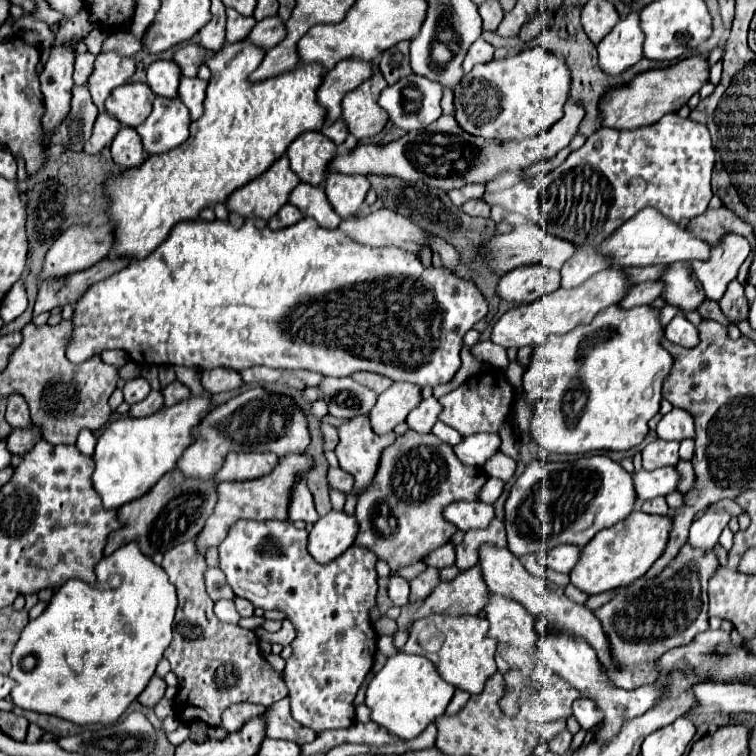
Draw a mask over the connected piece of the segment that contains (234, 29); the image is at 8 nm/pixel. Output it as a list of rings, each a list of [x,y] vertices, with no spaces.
[[[227,9],[227,41],[237,43],[237,41],[245,39],[255,23],[257,21],[253,17],[245,17],[233,9]]]

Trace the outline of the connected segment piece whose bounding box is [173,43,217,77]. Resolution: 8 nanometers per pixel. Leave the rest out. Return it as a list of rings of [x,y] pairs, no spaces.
[[[187,43],[185,47],[181,47],[177,53],[175,53],[175,61],[181,65],[183,69],[183,75],[185,77],[195,77],[201,63],[207,59],[207,57],[213,57],[217,55],[217,51],[209,51],[207,47],[201,47],[199,43]]]

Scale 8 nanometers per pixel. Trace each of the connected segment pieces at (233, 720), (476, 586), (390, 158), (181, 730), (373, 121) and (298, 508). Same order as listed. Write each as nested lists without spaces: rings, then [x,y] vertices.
[[[235,703],[231,705],[225,713],[223,713],[223,727],[227,731],[239,731],[245,721],[253,719],[253,717],[259,717],[263,715],[267,709],[261,707],[261,705],[255,705],[255,703]]]
[[[477,563],[475,567],[469,567],[469,571],[461,571],[453,581],[441,581],[413,619],[427,617],[431,611],[445,611],[449,615],[479,615],[489,603],[489,597],[491,591],[481,575],[481,565]]]
[[[567,101],[563,117],[559,119],[559,123],[549,127],[549,131],[543,131],[537,137],[529,137],[523,141],[509,141],[509,143],[497,143],[497,139],[481,139],[481,137],[469,135],[467,131],[461,131],[453,115],[441,115],[427,129],[409,131],[401,139],[395,139],[387,145],[359,143],[353,151],[337,155],[333,163],[329,163],[329,171],[351,173],[351,175],[353,173],[393,175],[405,181],[423,179],[431,187],[451,191],[467,183],[487,183],[505,171],[525,169],[529,165],[543,161],[547,155],[555,157],[557,151],[561,151],[563,147],[571,143],[583,115],[585,111],[579,105]]]
[[[180,723],[178,729],[174,732],[167,733],[166,737],[168,741],[176,747],[180,743],[188,739],[189,733],[190,733],[189,727],[185,724]]]
[[[373,63],[371,67],[373,75],[357,89],[349,91],[349,95],[345,95],[343,99],[341,117],[347,123],[349,133],[353,133],[359,141],[377,135],[389,119],[385,111],[381,111],[381,105],[377,103],[381,91],[387,87],[387,81],[377,63]]]
[[[301,475],[293,483],[293,491],[289,497],[289,521],[297,521],[297,519],[303,519],[305,523],[315,523],[319,519],[313,507],[313,497],[307,489],[307,481]]]

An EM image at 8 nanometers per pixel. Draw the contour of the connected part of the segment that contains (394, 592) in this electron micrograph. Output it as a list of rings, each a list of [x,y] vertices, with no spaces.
[[[391,575],[389,579],[389,597],[397,607],[407,605],[409,599],[409,581],[403,579],[401,575]]]

